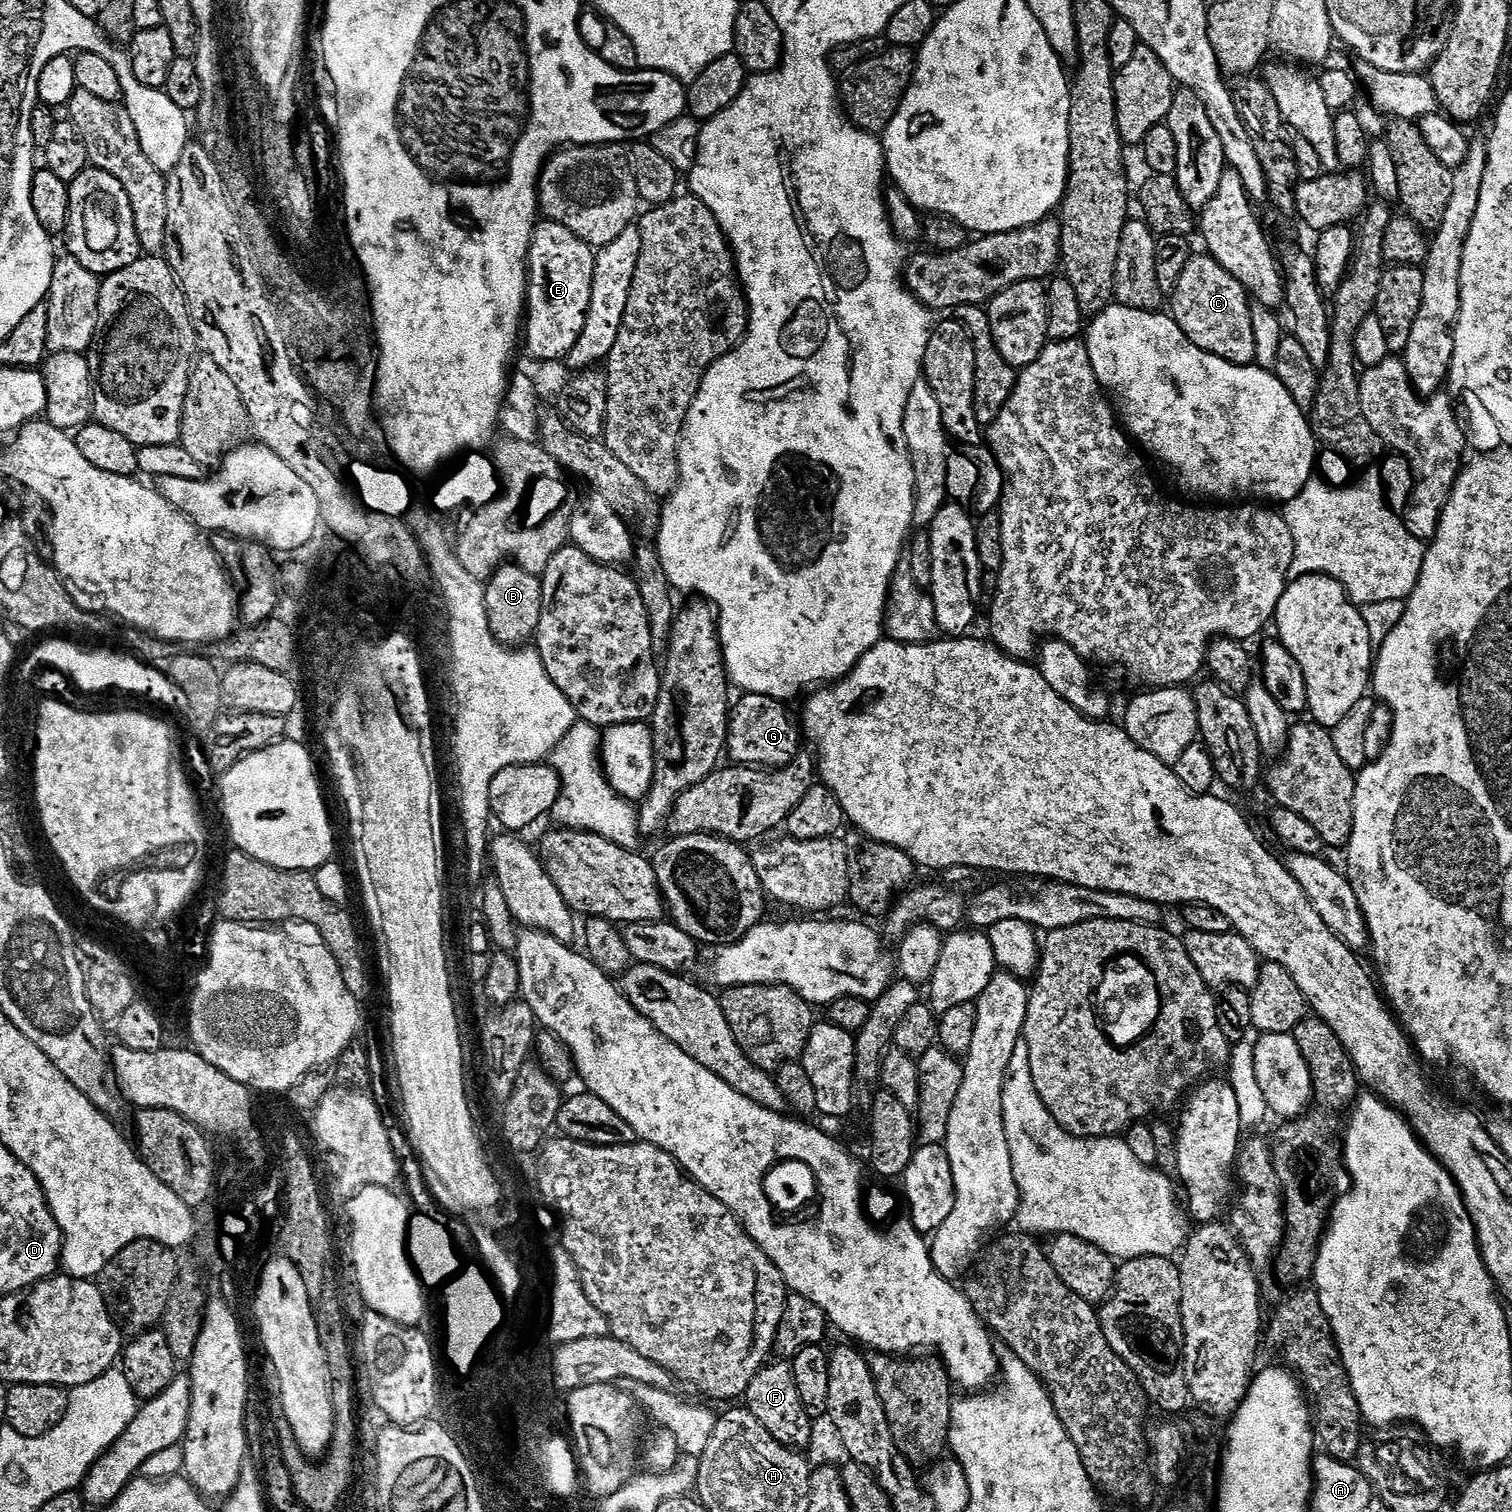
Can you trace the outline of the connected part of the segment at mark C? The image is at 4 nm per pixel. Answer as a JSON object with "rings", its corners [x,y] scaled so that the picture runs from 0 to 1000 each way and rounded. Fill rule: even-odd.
{"rings":[[[790,168],[774,196],[774,208],[779,216],[795,231],[814,241],[831,241],[829,229],[829,199],[821,187],[813,181],[803,170]]]}

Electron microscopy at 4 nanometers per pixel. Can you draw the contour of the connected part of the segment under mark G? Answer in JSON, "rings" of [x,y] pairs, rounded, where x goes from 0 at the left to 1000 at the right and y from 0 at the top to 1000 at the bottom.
{"rings":[[[498,458],[490,460],[490,463],[483,466],[481,472],[481,502],[485,506],[493,508],[510,509],[523,504],[530,497],[530,479],[524,474],[524,471],[518,463],[513,463],[507,459]]]}

